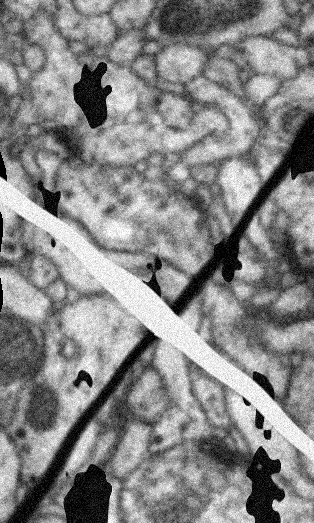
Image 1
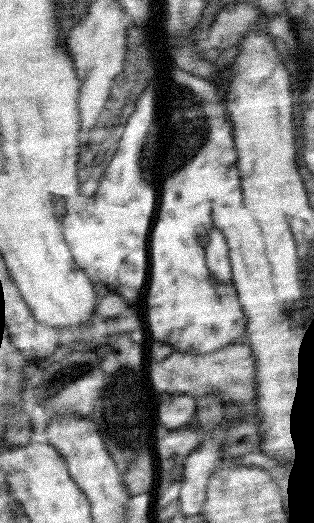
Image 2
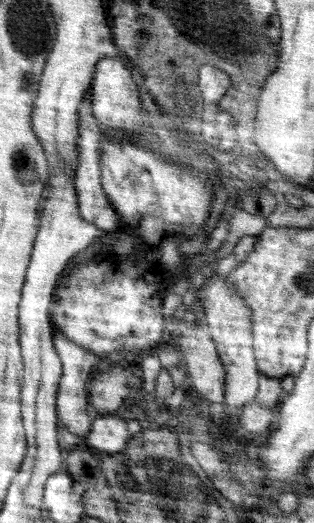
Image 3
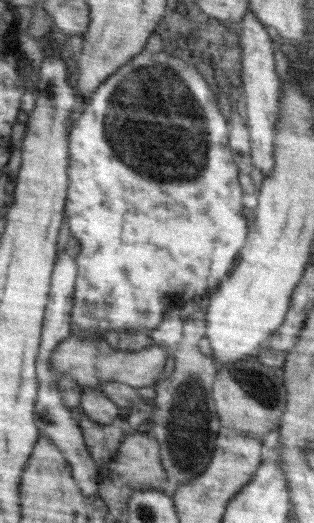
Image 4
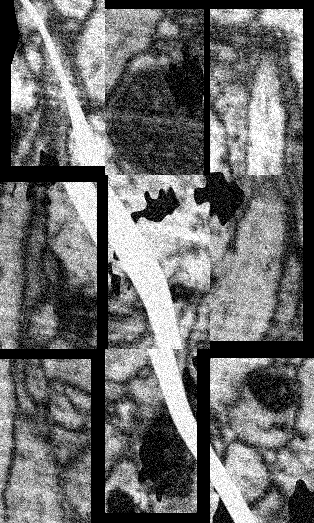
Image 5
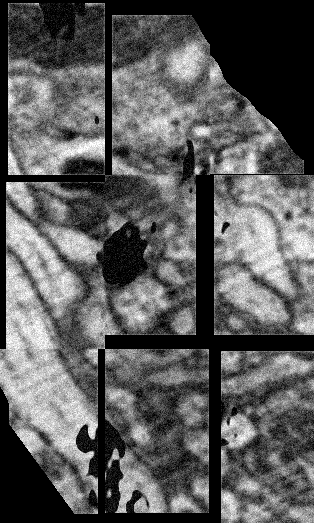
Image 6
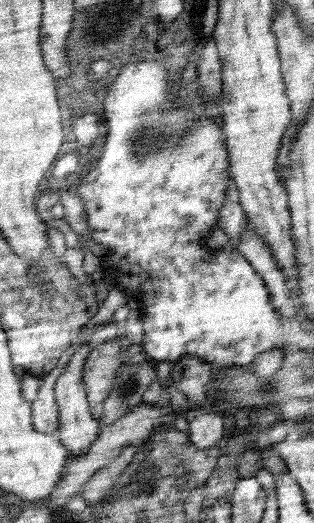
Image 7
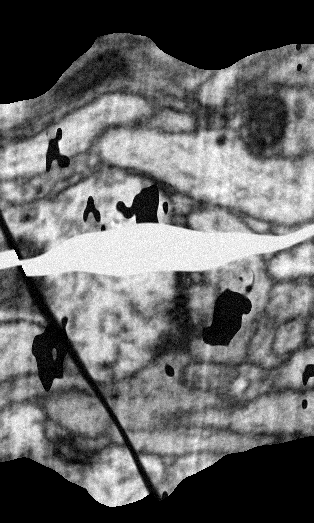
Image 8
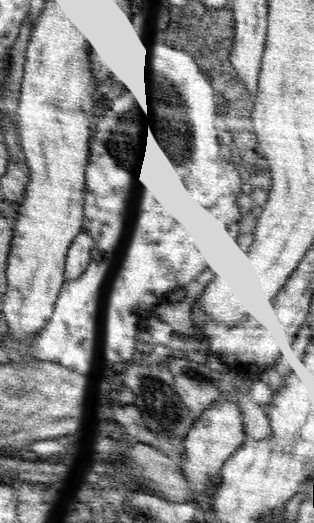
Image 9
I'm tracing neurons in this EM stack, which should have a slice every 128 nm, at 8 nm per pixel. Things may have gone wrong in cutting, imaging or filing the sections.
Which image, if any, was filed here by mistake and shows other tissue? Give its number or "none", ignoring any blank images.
1

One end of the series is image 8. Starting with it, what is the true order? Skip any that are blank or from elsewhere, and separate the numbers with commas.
8, 5, 4, 2, 9, 7, 3, 6

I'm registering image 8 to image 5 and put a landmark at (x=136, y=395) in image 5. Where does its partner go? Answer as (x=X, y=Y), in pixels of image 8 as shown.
(x=290, y=252)

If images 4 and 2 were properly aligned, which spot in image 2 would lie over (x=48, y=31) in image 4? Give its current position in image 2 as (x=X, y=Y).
(x=267, y=33)

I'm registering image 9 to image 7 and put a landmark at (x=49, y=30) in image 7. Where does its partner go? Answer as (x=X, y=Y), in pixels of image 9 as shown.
(x=260, y=22)

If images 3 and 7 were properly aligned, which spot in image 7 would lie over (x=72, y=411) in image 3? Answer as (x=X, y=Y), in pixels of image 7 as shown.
(x=241, y=411)

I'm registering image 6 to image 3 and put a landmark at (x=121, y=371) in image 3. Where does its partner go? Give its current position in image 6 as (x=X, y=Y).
(x=192, y=360)

